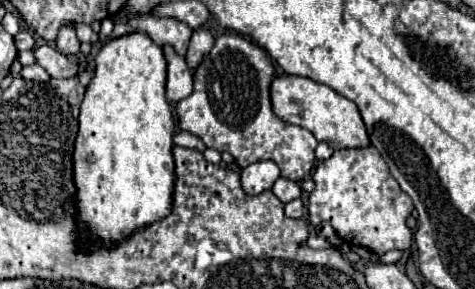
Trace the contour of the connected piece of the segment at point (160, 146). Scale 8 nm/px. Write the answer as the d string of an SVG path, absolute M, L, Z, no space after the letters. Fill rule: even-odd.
M130 32L112 38L96 54L96 72L80 106L80 130L74 146L78 218L86 226L84 248L88 238L98 238L108 246L170 214L174 118L164 88L164 52L148 34Z

